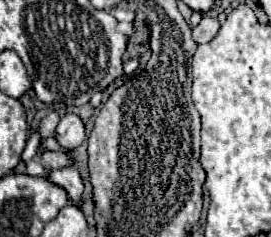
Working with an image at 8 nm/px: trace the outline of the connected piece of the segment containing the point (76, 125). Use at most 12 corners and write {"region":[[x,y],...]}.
{"region":[[63,115],[55,139],[69,151],[85,139],[79,115]]}

